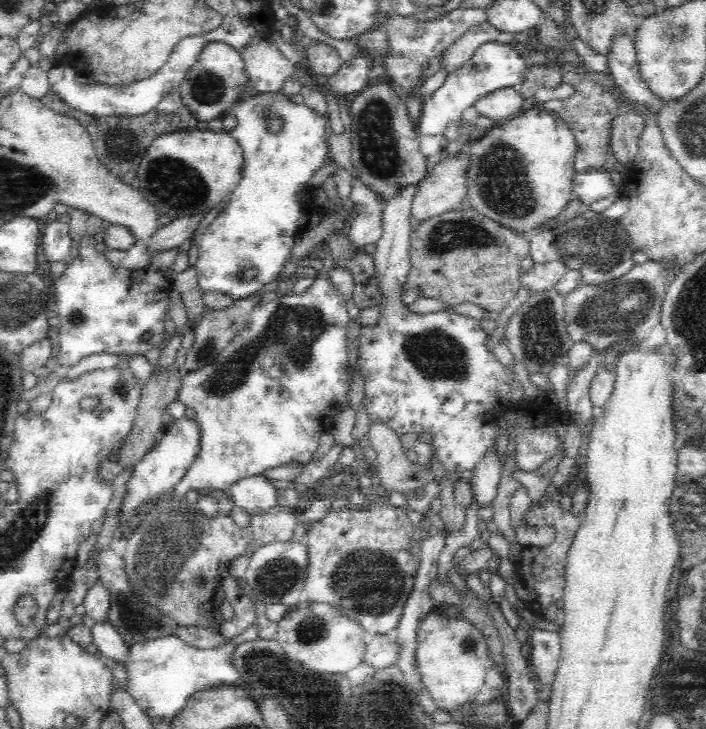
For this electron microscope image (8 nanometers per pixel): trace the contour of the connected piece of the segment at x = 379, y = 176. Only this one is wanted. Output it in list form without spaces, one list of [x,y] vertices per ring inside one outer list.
[[[390,80],[382,84],[368,83],[359,93],[351,98],[351,164],[355,177],[367,189],[367,192],[376,196],[383,204],[392,204],[402,190],[418,188],[428,174],[426,158],[419,148],[419,137],[416,134],[414,122],[408,119],[407,105],[402,97],[394,91]]]

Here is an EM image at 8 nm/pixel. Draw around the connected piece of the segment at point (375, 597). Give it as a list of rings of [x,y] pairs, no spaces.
[[[426,484],[426,486],[424,486],[424,490],[416,489],[403,495],[406,497],[406,504],[400,507],[394,507],[394,505],[391,505],[390,502],[388,502],[388,500],[384,497],[375,496],[370,498],[370,502],[366,507],[359,508],[349,504],[340,508],[340,510],[330,508],[323,518],[319,521],[313,522],[308,530],[303,530],[303,533],[305,533],[308,538],[307,545],[310,546],[310,558],[308,561],[307,577],[304,585],[304,592],[306,592],[308,600],[312,602],[324,603],[325,605],[333,606],[336,610],[340,610],[340,614],[344,614],[344,616],[358,621],[369,636],[375,633],[384,633],[390,632],[390,630],[396,630],[399,625],[400,619],[403,615],[405,602],[407,601],[409,594],[412,592],[414,576],[417,571],[416,561],[414,561],[414,559],[406,553],[406,549],[404,549],[406,542],[410,540],[411,535],[413,534],[413,526],[410,521],[410,517],[408,516],[412,514],[412,512],[419,512],[420,514],[429,512],[430,502],[432,502],[434,498],[439,498],[438,485]]]

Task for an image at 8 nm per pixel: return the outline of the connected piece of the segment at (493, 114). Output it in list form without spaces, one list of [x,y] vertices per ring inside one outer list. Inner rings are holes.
[[[514,87],[494,91],[488,96],[480,98],[473,105],[479,116],[486,116],[490,120],[506,120],[508,116],[522,109],[523,98],[520,98]]]

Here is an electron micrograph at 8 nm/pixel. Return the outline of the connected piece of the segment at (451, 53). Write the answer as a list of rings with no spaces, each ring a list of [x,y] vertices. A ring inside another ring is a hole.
[[[488,22],[480,23],[476,27],[467,30],[460,38],[454,41],[452,46],[449,46],[443,52],[441,66],[450,73],[456,70],[456,68],[460,68],[466,60],[470,60],[476,50],[484,43],[516,44],[516,42],[518,42],[516,36],[517,35],[498,30]]]

